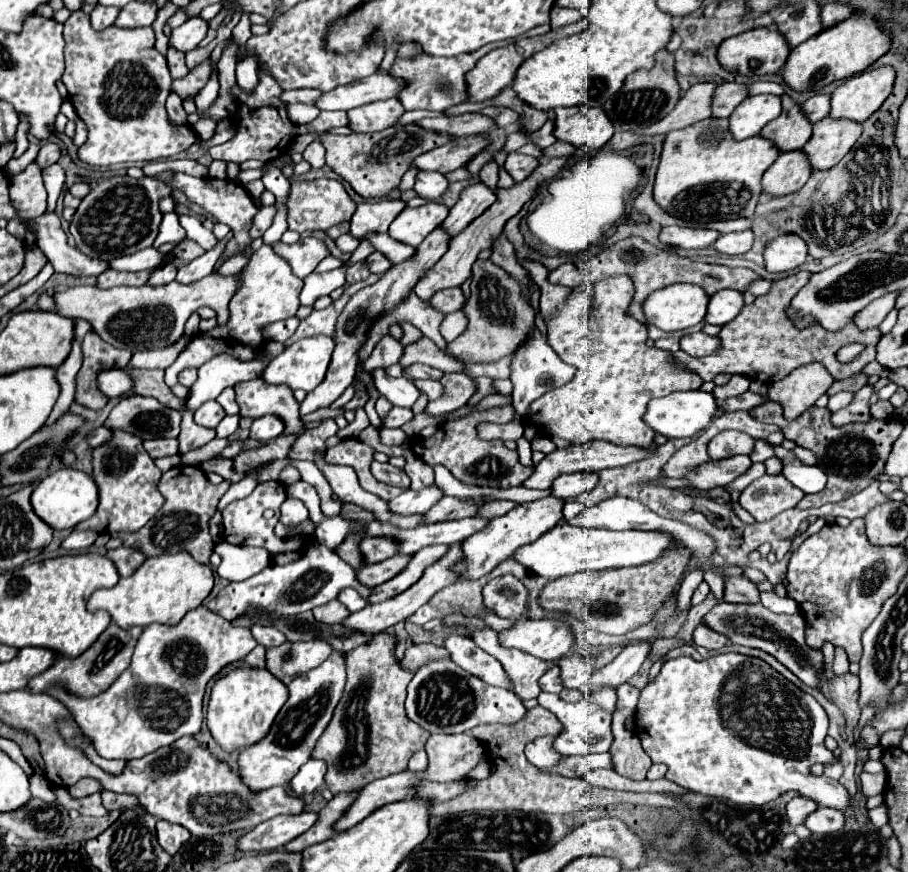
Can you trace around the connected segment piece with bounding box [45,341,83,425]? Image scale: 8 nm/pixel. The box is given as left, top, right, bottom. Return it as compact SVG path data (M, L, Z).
M73 341L73 349L71 349L71 355L67 357L67 361L61 363L59 367L59 385L61 385L61 395L47 419L45 425L49 423L55 423L57 417L65 415L65 411L69 409L69 405L73 403L73 395L75 395L75 375L81 367L81 361L83 361L83 355L81 355L81 345L77 341Z

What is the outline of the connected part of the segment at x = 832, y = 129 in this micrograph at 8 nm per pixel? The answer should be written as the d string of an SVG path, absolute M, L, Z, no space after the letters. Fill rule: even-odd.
M827 117L813 123L813 135L805 143L803 151L807 153L813 169L831 169L851 151L861 133L861 123Z

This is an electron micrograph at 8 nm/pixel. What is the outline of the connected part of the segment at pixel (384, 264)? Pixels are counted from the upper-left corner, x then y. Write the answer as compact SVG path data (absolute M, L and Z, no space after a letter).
M375 251L367 257L367 267L371 273L385 273L391 267L391 263L389 263L389 259L385 259L385 255Z

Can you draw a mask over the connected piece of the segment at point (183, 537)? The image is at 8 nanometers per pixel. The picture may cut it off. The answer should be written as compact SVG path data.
M189 465L173 467L173 469L165 471L159 481L159 491L165 497L165 505L157 511L157 515L145 527L141 527L141 531L135 531L135 533L123 531L113 537L121 537L123 545L127 545L127 547L135 547L139 551L143 549L143 553L147 557L165 555L165 553L173 555L173 553L185 549L193 555L195 561L207 565L209 557L213 553L213 539L209 535L207 523L213 517L213 513L217 511L217 503L227 493L227 489L229 489L227 481L223 481L219 485L209 483L205 473L199 467L189 467Z

